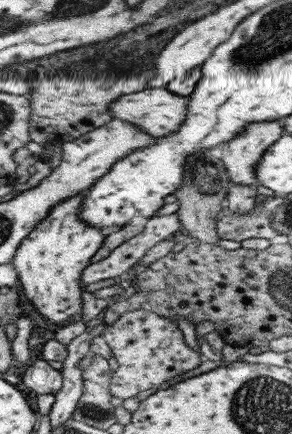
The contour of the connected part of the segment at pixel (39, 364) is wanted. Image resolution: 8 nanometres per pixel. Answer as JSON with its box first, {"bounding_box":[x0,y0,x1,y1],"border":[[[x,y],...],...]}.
{"bounding_box":[21,359,61,395],"border":[[[38,359],[29,365],[21,375],[22,381],[30,392],[37,395],[55,395],[61,387],[61,375],[45,363],[44,359]]]}

